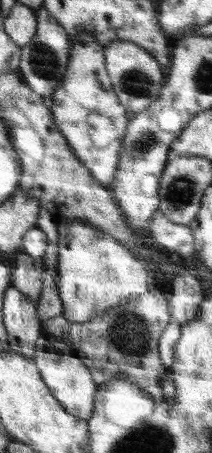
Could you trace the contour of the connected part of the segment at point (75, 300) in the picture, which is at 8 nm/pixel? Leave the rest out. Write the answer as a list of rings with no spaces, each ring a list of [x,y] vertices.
[[[59,221],[58,237],[57,289],[63,303],[61,315],[67,320],[89,322],[121,302],[144,295],[153,284],[145,261],[135,256],[113,235],[99,231],[87,222]]]

